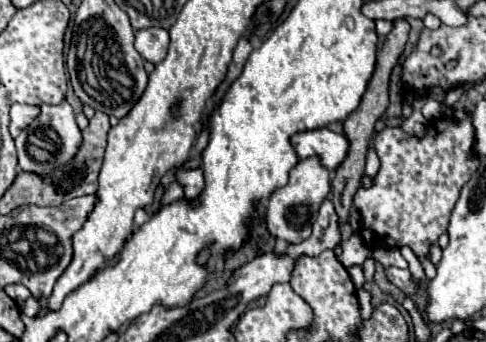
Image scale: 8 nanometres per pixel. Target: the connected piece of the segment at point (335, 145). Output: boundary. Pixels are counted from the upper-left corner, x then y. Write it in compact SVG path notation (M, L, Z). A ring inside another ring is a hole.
M327 127L313 129L313 131L301 131L291 137L291 145L299 159L307 159L313 155L319 155L323 165L327 169L339 167L339 163L347 155L347 139L341 133L333 133Z

